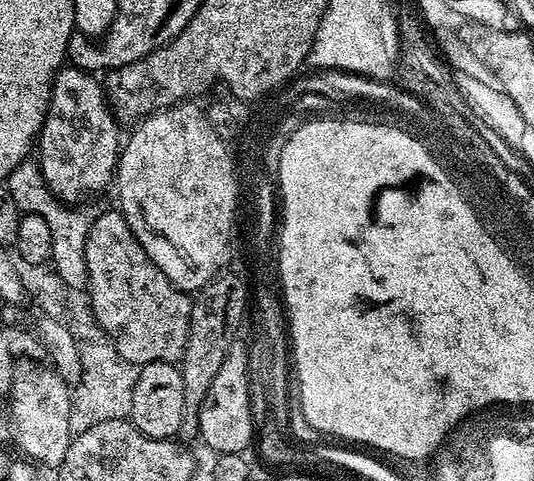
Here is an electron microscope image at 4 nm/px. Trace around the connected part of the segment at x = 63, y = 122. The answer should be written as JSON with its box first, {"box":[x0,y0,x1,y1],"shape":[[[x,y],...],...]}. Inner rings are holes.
{"box":[35,68,119,204],"shape":[[[62,68],[53,77],[53,94],[49,98],[49,111],[45,122],[41,125],[40,135],[35,143],[39,155],[41,171],[45,182],[60,202],[81,204],[84,198],[97,194],[105,185],[115,178],[117,159],[119,157],[119,138],[117,142],[118,119],[106,95],[104,85],[96,82],[94,75],[87,70]]]}

